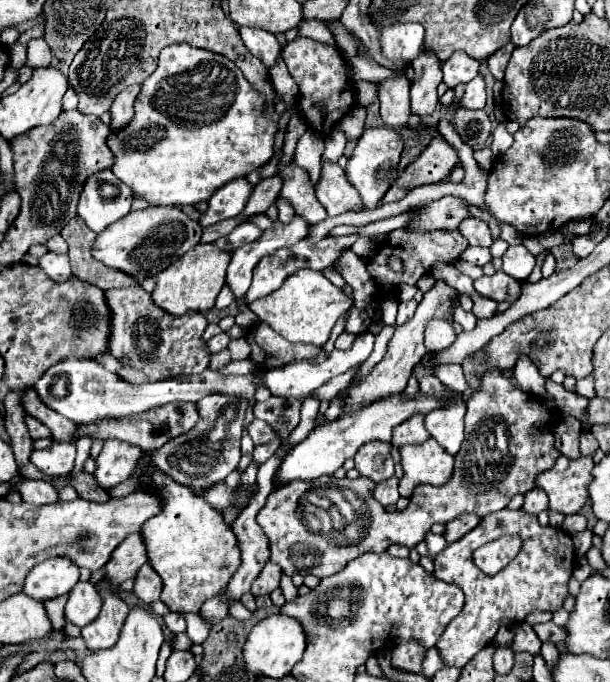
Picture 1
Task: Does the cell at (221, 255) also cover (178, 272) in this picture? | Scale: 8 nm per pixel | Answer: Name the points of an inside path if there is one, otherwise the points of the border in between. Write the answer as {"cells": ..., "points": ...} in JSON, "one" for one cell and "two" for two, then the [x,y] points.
{"cells":"one","points":[[201,263]]}

